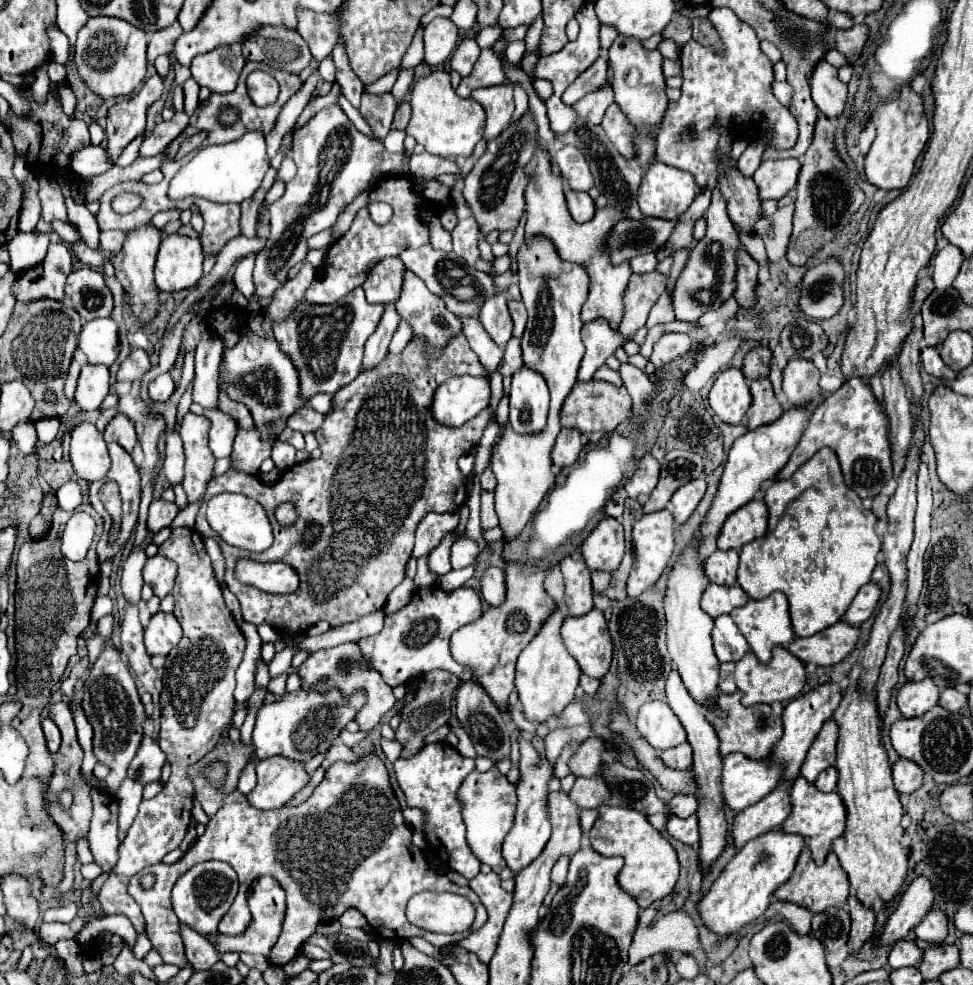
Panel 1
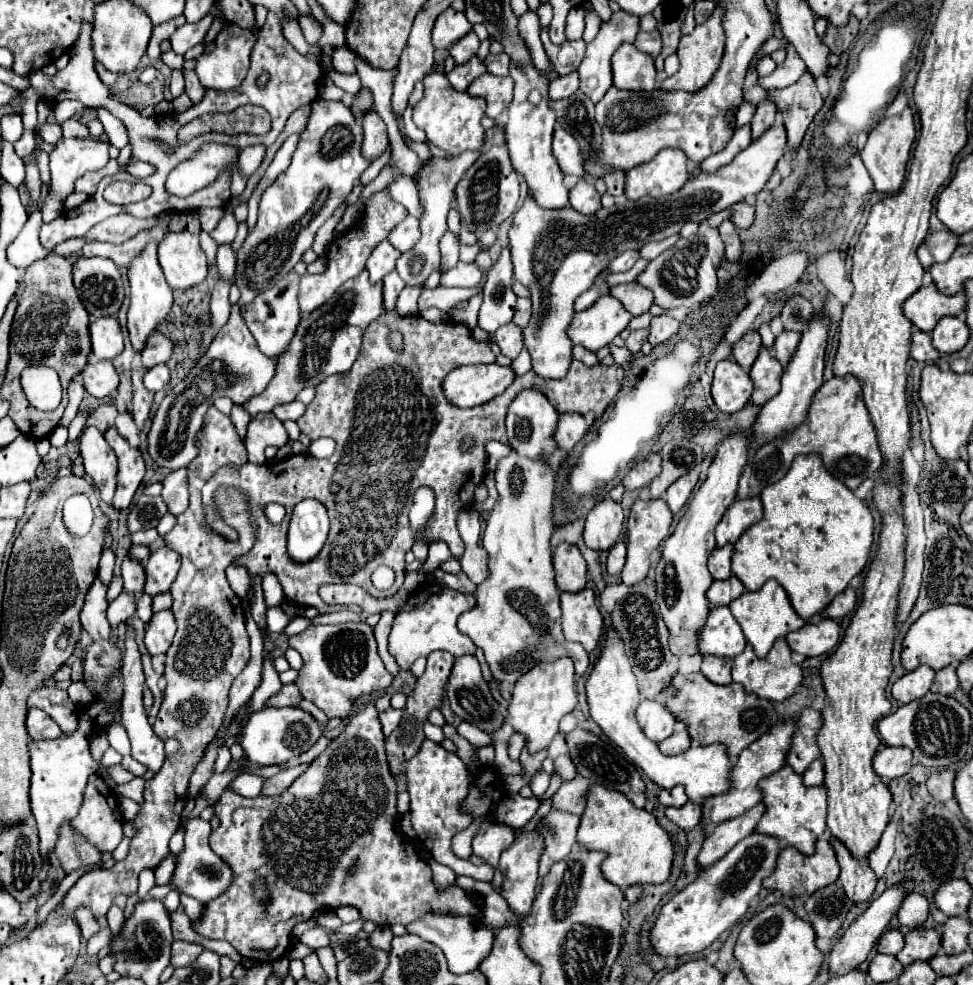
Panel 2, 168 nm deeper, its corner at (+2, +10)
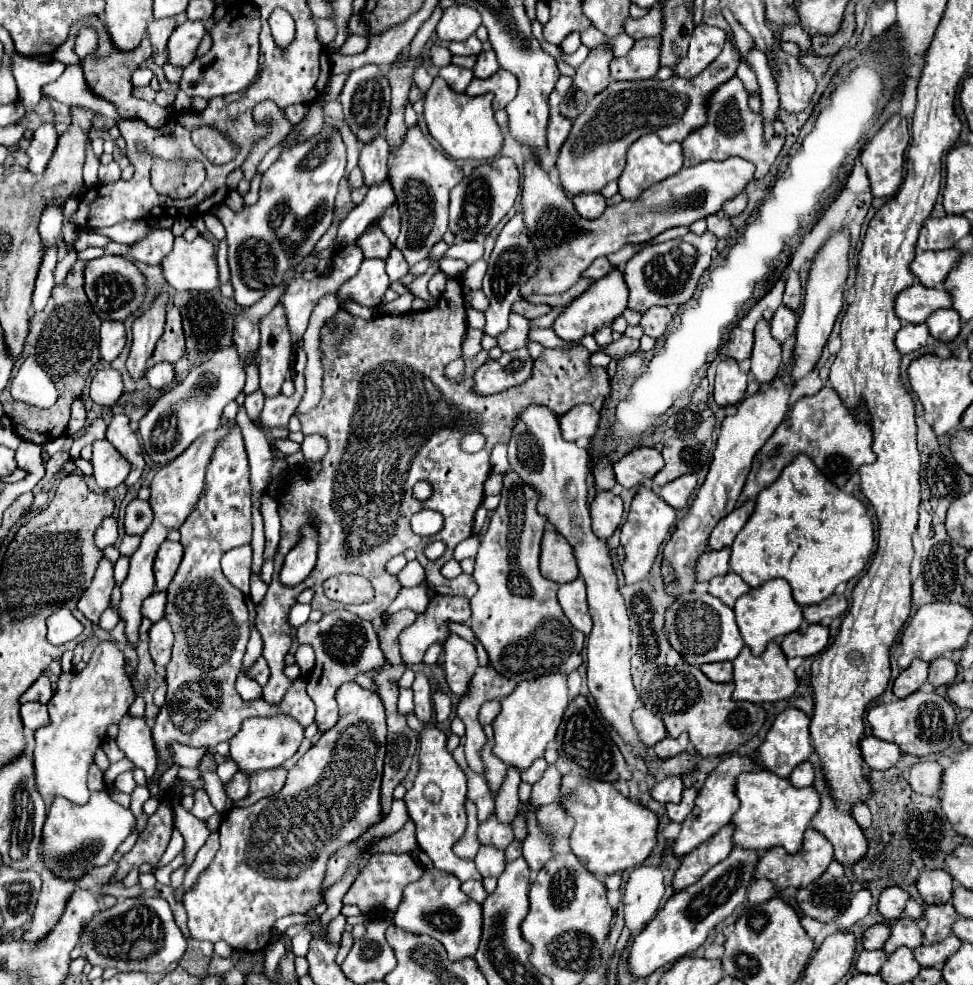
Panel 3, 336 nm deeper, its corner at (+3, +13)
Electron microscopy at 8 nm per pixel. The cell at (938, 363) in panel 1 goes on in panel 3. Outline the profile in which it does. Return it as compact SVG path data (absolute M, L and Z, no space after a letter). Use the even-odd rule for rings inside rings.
M903 324L903 328L897 332L897 338L895 338L895 344L897 344L897 350L901 354L909 354L909 352L915 352L923 346L927 346L927 340L929 340L929 330L927 330L927 324Z

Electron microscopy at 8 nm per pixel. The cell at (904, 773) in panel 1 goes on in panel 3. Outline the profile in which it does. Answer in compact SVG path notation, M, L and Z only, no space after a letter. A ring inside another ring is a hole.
M865 736L861 740L861 752L865 764L871 770L889 770L901 758L901 750L897 748L897 744L877 740L875 736Z

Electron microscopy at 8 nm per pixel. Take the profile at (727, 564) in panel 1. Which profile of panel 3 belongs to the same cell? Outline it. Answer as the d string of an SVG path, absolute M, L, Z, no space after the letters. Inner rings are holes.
M731 548L707 550L697 560L697 580L699 582L709 582L715 576L729 574L729 556L731 556Z

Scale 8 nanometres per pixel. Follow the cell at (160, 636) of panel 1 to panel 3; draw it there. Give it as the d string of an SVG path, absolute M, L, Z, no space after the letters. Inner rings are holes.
M163 618L149 630L149 652L155 664L167 666L171 658L171 646L173 646L173 630L169 628L169 622Z

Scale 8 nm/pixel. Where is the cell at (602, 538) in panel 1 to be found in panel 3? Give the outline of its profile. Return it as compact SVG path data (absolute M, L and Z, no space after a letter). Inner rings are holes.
M599 492L591 502L591 526L599 540L607 540L621 524L623 502L613 492Z

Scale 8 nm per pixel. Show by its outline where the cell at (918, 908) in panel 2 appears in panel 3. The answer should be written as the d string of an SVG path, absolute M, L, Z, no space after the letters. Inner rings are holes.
M893 886L893 888L885 888L881 892L881 898L879 898L879 912L887 918L887 920L899 920L903 910L905 910L905 904L909 900L909 892Z

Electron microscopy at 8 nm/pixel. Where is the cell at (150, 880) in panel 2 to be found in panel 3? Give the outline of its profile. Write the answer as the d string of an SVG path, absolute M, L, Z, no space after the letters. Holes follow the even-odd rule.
M181 852L181 854L177 854L177 856L175 856L175 860L173 860L173 862L169 862L167 866L153 868L153 874L155 874L157 882L159 882L159 884L169 884L169 876L171 876L171 872L173 872L173 870L177 870L181 864L183 864L183 852Z

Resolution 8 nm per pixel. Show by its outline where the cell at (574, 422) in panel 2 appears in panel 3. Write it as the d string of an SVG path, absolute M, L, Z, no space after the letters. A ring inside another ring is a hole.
M589 404L575 406L565 416L559 418L561 432L565 440L579 440L579 438L591 438L599 424L599 412L593 410Z

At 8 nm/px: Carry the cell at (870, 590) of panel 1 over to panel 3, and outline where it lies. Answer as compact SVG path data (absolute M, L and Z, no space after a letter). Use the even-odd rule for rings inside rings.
M833 594L827 600L823 600L821 604L813 604L813 606L805 606L803 608L803 616L809 624L817 624L817 622L825 622L831 618L841 616L847 610L847 600L843 594Z

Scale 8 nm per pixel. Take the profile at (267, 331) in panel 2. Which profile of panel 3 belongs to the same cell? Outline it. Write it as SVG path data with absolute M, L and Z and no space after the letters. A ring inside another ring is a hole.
M277 302L273 310L259 320L261 344L259 344L259 376L261 392L265 396L277 396L281 384L291 370L293 342L285 320L285 306Z

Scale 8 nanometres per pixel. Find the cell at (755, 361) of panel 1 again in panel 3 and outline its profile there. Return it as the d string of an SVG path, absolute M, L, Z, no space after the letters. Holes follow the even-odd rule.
M733 328L729 340L721 346L721 354L729 356L729 358L733 358L737 362L743 362L743 360L749 360L751 348L753 348L753 332Z

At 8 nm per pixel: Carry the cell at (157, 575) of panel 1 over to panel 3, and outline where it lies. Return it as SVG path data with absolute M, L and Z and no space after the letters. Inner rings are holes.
M165 540L161 544L161 548L157 550L153 570L155 570L155 588L159 592L167 590L169 582L173 580L179 564L181 564L181 558L183 558L183 546L179 542Z

